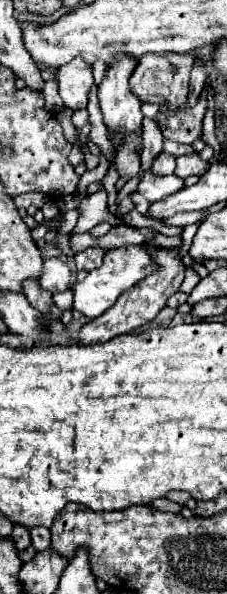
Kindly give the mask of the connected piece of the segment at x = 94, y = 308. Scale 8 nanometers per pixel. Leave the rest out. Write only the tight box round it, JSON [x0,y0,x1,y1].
[72,244,156,318]

